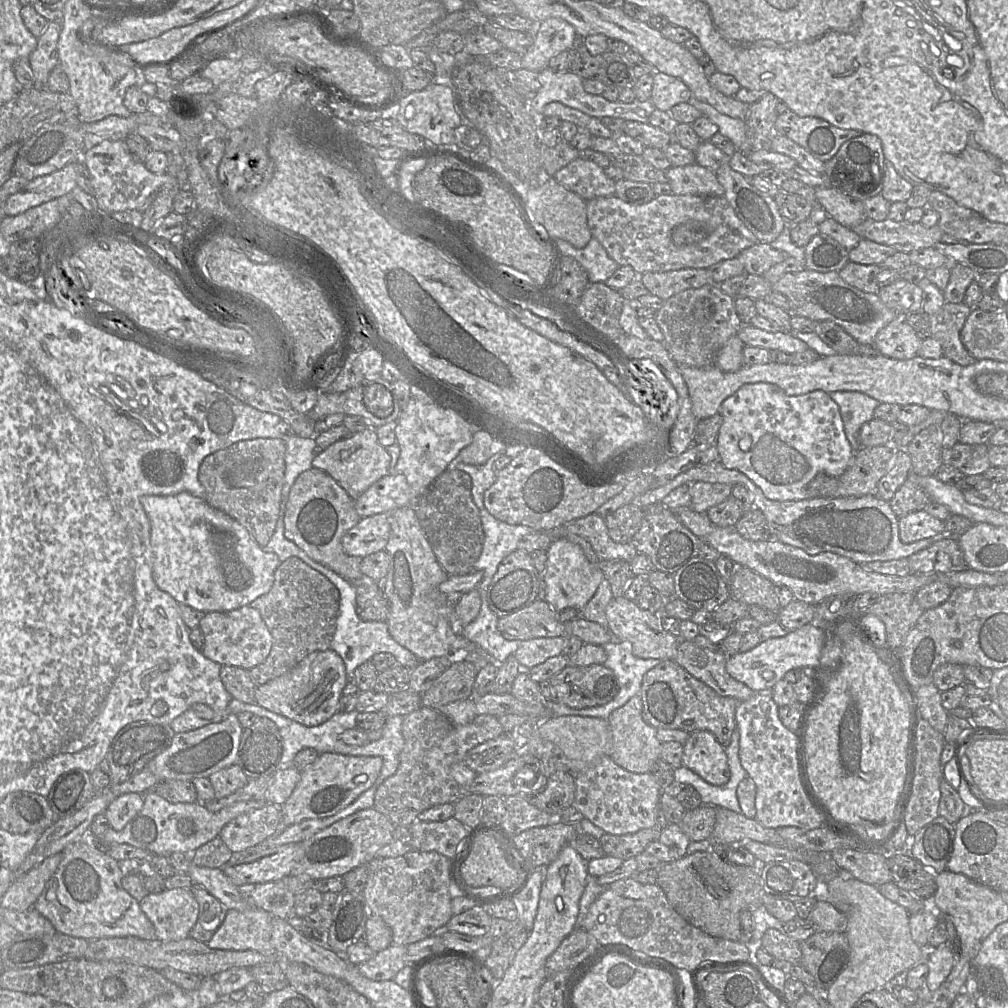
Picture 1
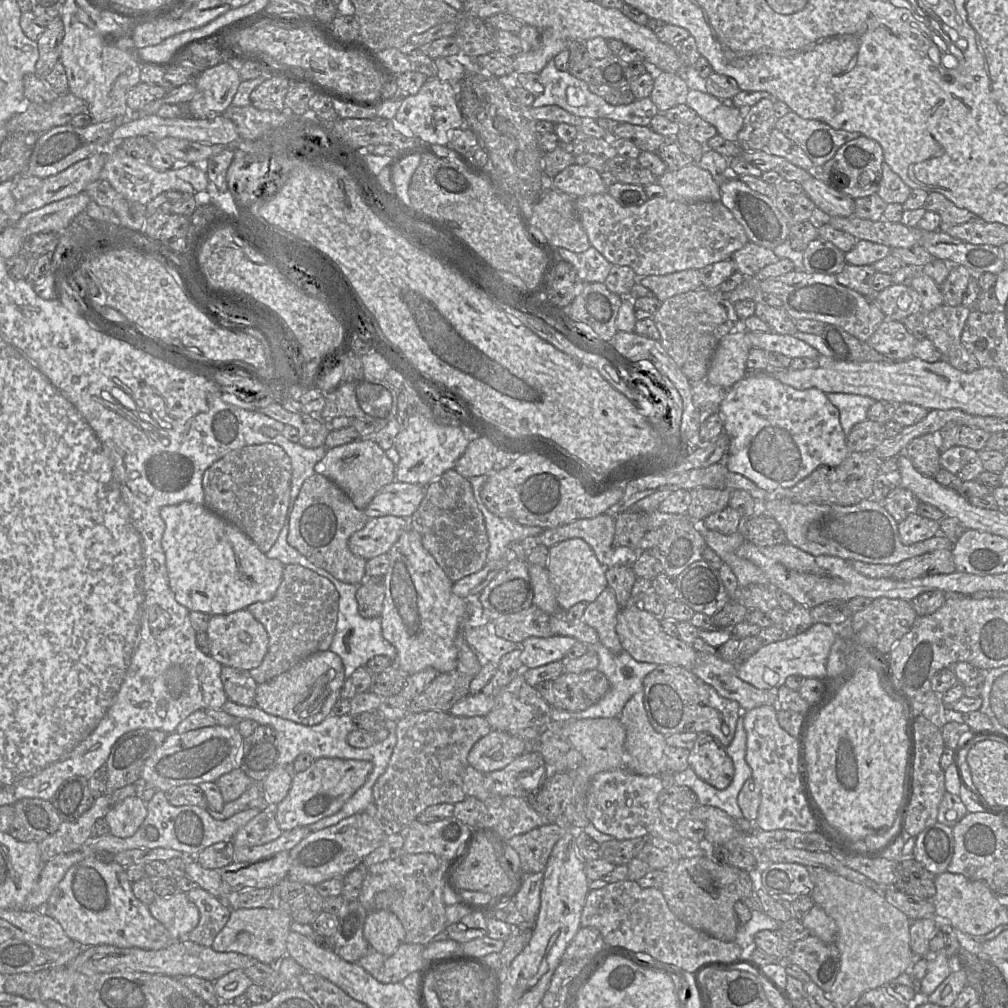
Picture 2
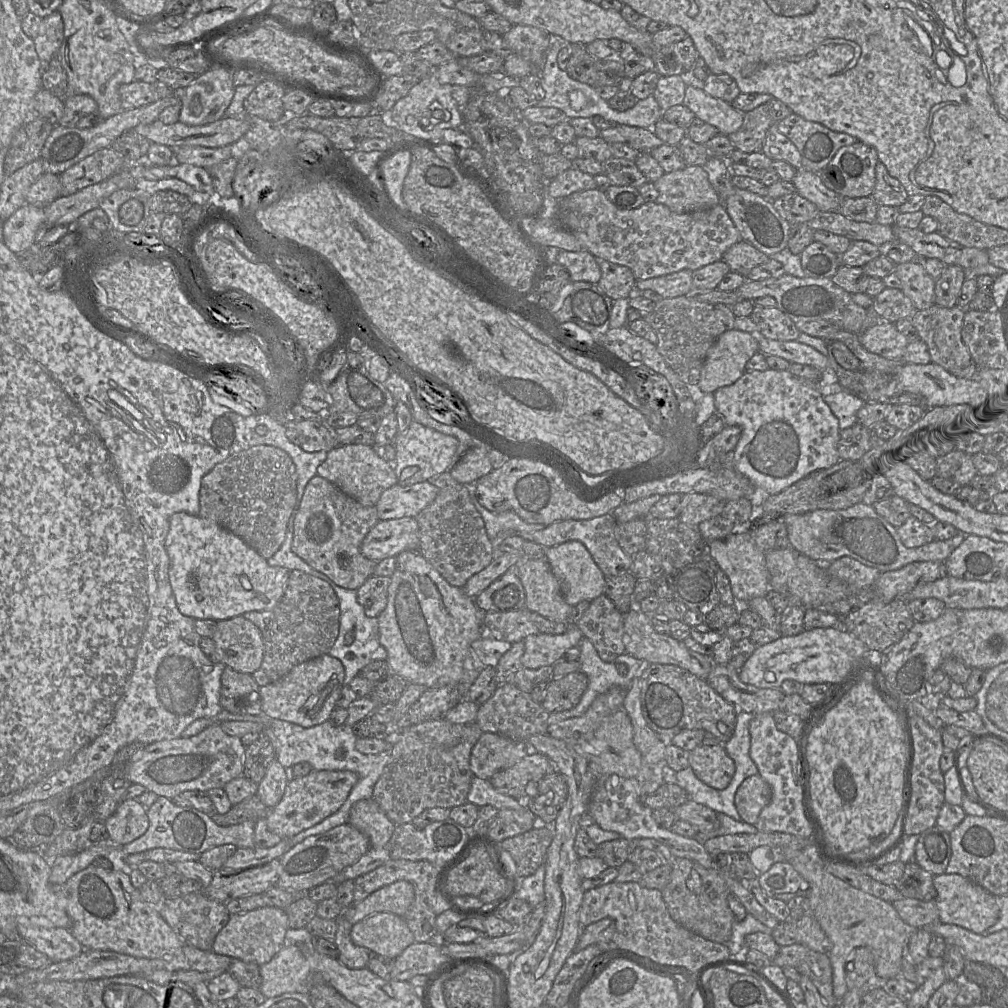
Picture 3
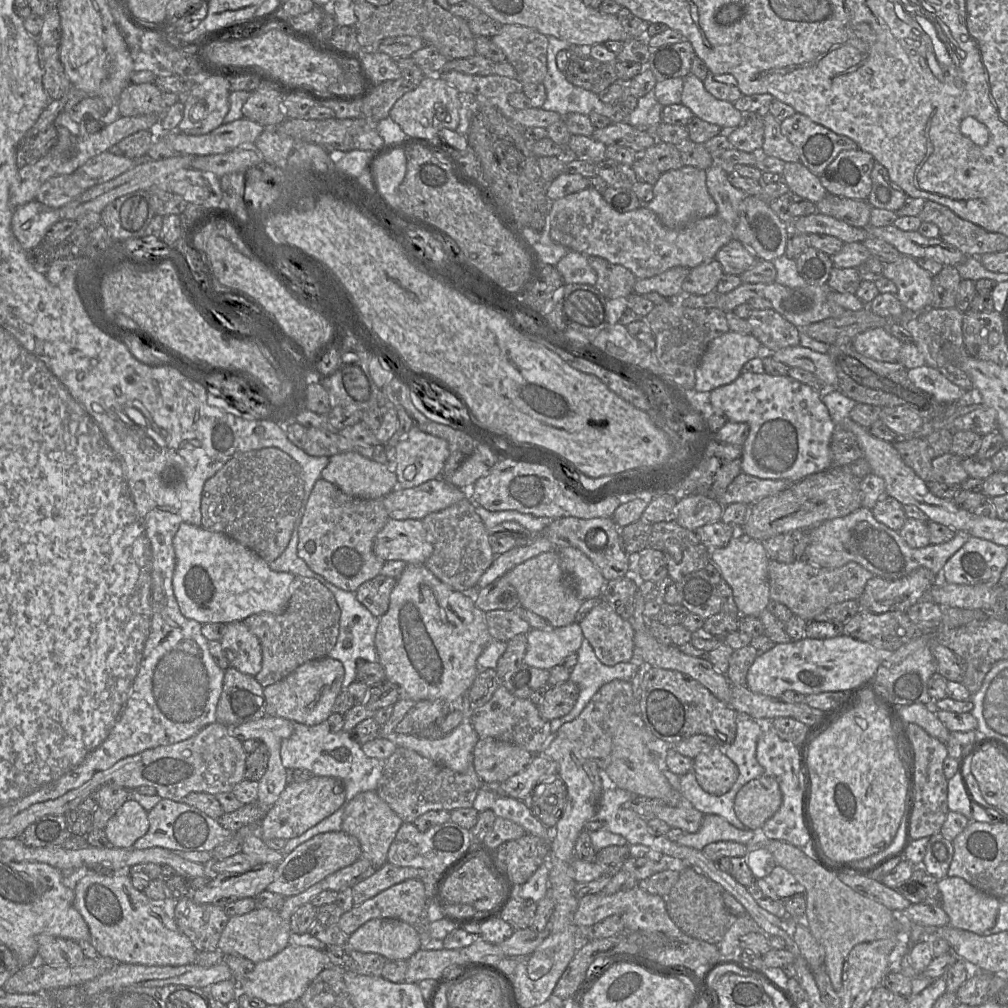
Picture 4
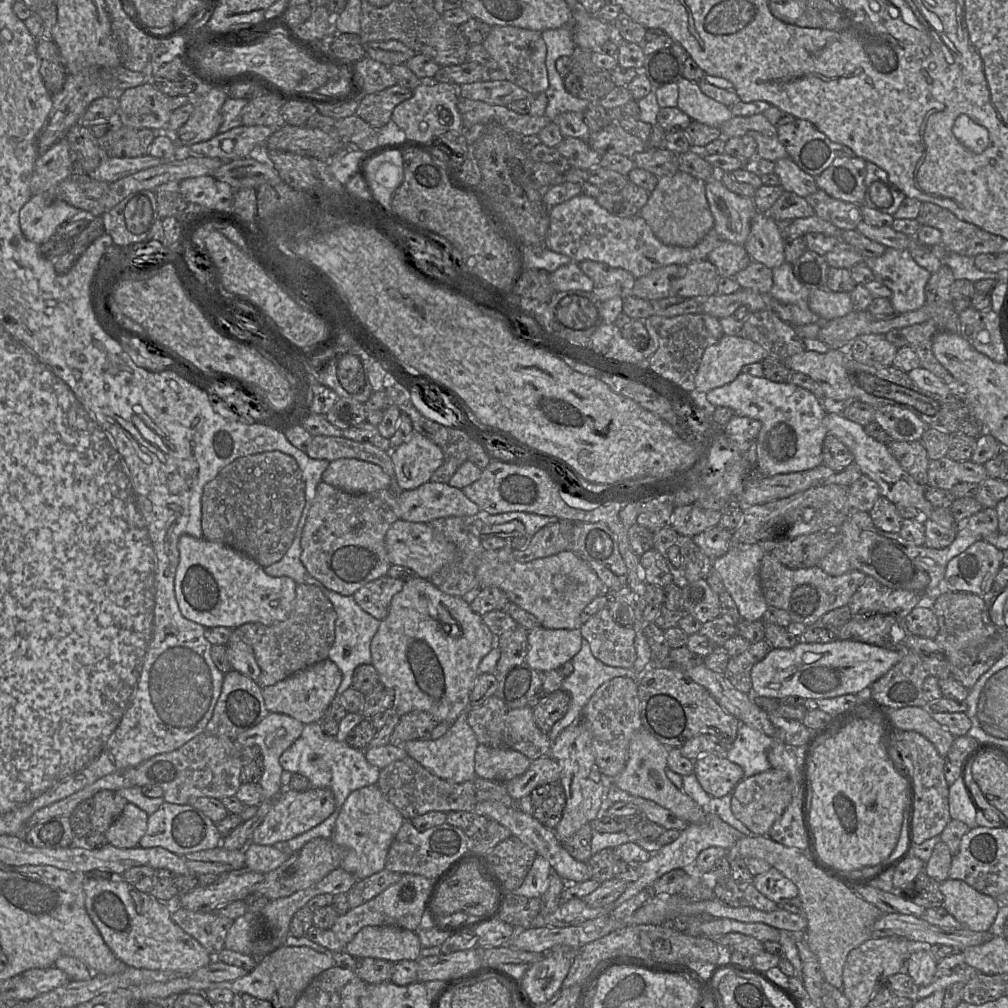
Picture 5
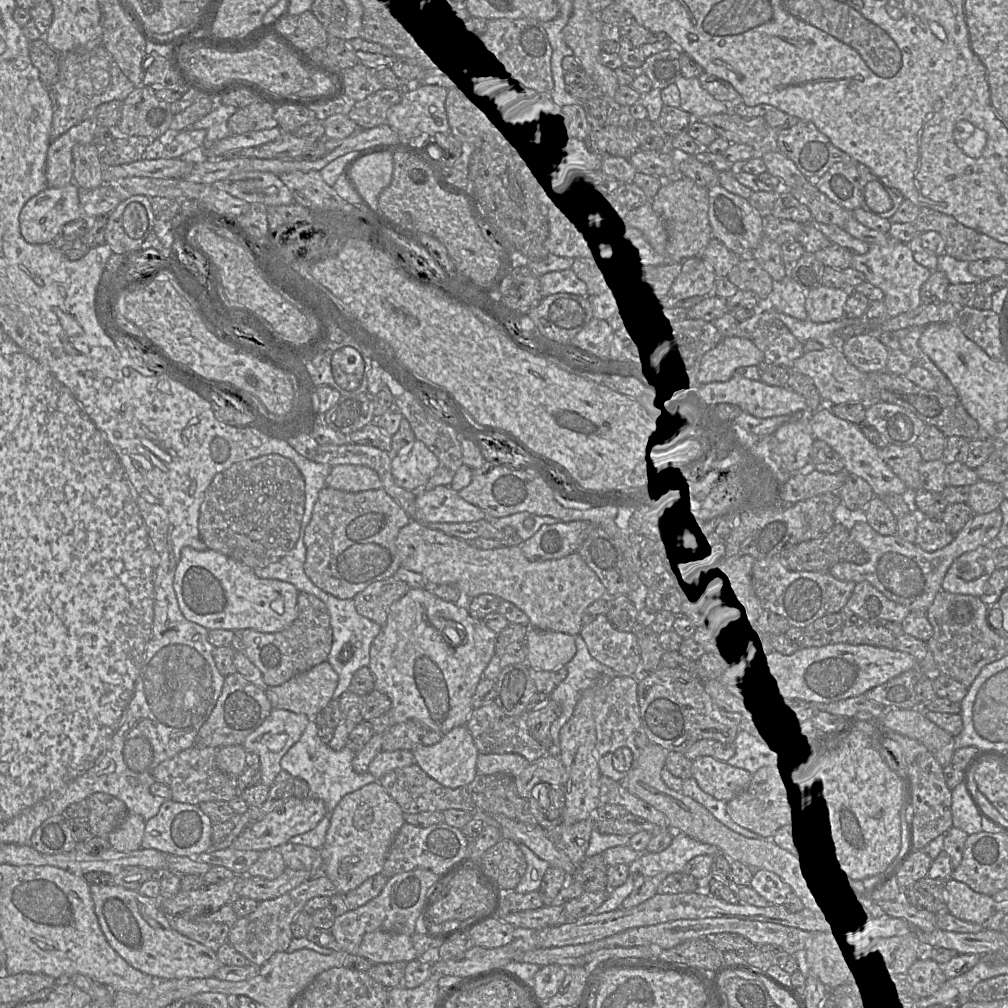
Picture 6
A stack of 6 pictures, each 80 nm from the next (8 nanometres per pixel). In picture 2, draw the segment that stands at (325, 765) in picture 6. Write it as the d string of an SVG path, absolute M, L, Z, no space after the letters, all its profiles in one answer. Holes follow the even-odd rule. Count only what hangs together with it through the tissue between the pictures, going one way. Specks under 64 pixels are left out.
M229 700L226 701L222 707L222 710L227 714L239 719L250 719L259 725L266 725L273 728L276 732L277 747L279 751L278 765L284 768L291 767L295 759L300 754L308 754L314 760L320 758L339 758L345 760L363 760L372 763L373 769L365 783L353 794L353 796L337 813L329 817L325 817L318 822L308 826L311 832L323 830L330 826L336 825L341 820L348 818L354 814L364 812L369 807L369 805L373 802L373 787L379 777L385 772L392 756L393 749L397 743L396 722L386 721L386 728L389 731L389 735L385 740L376 742L368 748L360 749L350 746L347 742L348 734L355 730L353 716L350 714L343 715L341 717L330 715L318 725L305 726L278 716L268 714L257 706L243 706Z

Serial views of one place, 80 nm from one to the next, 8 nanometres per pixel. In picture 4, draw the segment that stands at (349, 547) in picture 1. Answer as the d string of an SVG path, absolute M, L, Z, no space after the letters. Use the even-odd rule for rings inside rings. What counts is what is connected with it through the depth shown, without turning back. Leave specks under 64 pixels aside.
M389 519L376 535L373 551L385 562L399 560L406 564L424 564L433 552L433 545L421 520Z

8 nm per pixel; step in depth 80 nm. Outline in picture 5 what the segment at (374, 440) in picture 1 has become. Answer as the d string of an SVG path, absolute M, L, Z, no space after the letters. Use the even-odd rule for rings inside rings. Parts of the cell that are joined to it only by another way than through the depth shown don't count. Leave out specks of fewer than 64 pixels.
M340 458L330 462L322 474L322 481L350 494L365 494L389 489L391 477L374 463Z

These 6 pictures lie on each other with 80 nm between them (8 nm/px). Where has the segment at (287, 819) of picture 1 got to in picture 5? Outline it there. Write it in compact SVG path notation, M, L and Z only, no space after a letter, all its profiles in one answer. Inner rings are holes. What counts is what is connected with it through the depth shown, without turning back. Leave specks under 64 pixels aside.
M284 788L264 821L254 831L250 843L273 846L277 842L287 842L323 822L334 810L334 795L329 788L310 788L305 792Z

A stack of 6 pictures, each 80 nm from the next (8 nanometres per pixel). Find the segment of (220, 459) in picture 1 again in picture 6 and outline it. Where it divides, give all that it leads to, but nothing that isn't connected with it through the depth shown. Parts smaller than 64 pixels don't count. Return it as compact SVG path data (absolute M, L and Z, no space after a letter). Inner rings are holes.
M279 454L241 461L218 473L200 508L199 532L211 550L251 568L266 567L296 545L305 509L305 480L295 463Z

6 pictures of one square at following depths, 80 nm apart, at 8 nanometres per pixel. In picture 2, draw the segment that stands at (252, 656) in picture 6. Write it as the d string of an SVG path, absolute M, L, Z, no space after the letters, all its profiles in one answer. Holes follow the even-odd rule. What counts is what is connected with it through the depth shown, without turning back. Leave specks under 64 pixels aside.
M298 564L284 566L281 583L274 597L246 608L266 629L268 650L261 664L248 671L259 685L288 671L308 656L327 651L336 633L339 594L325 577Z

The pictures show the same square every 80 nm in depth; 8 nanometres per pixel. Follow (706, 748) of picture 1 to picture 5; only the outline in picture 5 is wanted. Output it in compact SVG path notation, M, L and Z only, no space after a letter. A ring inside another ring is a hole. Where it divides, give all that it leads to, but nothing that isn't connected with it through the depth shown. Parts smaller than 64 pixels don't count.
M714 753L694 760L694 774L702 788L716 798L730 793L744 779L741 766L728 760L725 755Z

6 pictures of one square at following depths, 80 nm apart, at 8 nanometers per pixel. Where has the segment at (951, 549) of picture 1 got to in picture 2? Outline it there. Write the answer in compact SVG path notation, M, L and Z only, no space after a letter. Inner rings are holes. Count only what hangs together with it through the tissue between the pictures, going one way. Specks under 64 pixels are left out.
M941 549L915 556L895 566L892 578L909 580L956 571L951 549Z

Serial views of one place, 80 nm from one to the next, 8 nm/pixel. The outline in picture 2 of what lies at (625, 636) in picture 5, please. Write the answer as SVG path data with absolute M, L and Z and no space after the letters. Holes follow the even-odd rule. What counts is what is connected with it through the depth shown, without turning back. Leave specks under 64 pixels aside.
M606 587L594 601L586 605L580 619L597 632L599 642L613 654L623 650L616 633L617 615L620 609L614 592Z

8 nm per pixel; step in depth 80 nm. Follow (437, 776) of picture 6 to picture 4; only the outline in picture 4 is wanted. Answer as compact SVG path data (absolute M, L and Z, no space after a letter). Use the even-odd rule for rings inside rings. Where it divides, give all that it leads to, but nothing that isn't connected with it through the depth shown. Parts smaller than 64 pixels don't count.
M465 694L457 707L452 707L452 710L461 711L461 723L439 739L426 739L396 732L388 739L397 747L411 749L440 766L463 773L473 765L473 750L479 740L471 724L472 709L468 694Z

